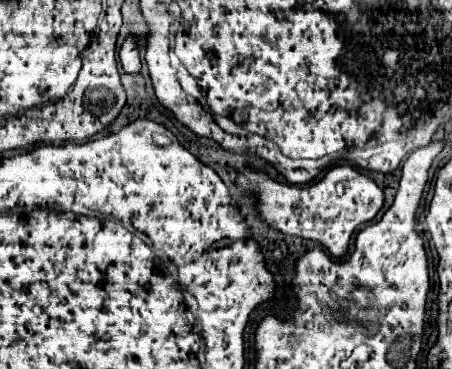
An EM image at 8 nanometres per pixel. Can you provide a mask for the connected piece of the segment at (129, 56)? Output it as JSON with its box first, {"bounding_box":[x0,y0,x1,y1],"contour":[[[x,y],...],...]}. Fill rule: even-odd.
{"bounding_box":[119,34,141,74],"contour":[[[129,34],[121,46],[121,52],[119,52],[119,58],[121,58],[121,64],[123,64],[123,70],[129,72],[129,74],[135,74],[141,70],[141,58],[139,58],[139,40],[135,34]]]}

